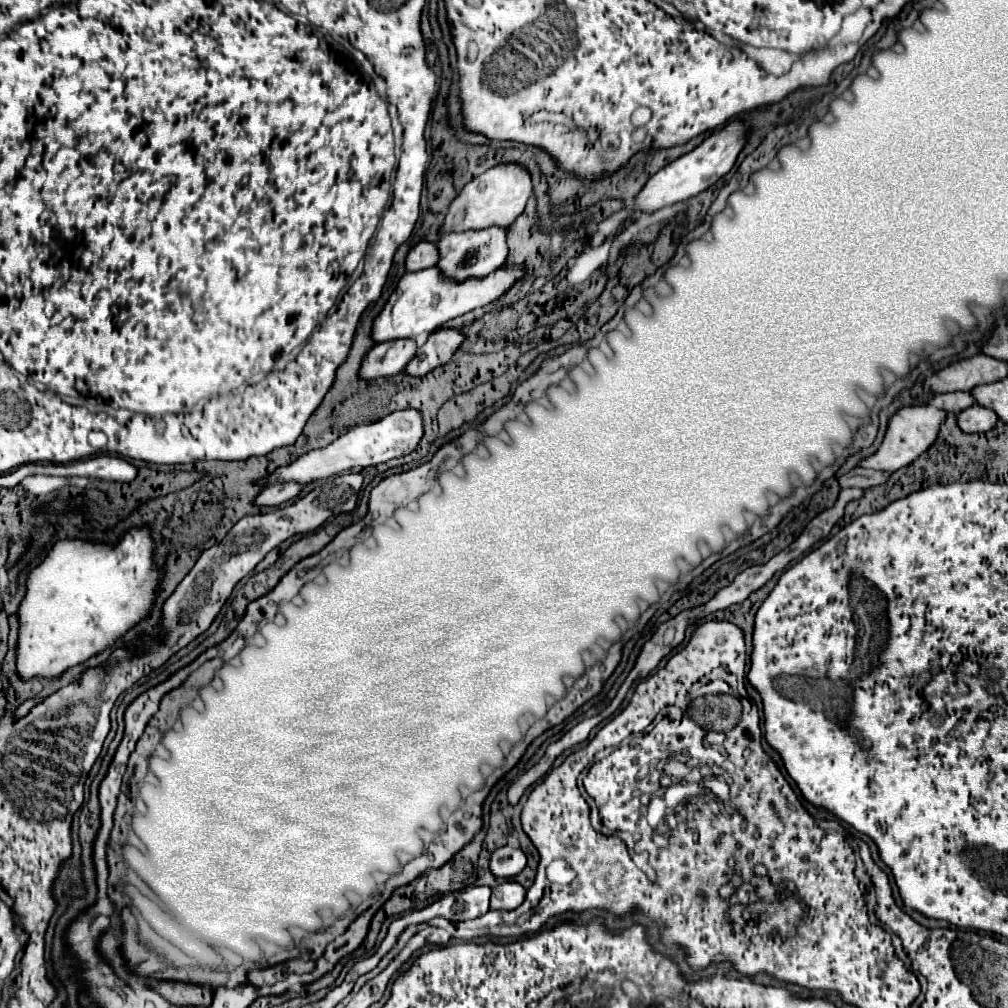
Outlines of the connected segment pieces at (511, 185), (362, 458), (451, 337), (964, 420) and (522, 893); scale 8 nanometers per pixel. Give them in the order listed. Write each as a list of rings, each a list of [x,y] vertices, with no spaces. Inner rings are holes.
[[[500,162],[464,186],[464,190],[456,196],[456,200],[448,208],[442,232],[444,234],[464,232],[470,228],[478,230],[488,228],[492,224],[508,226],[524,212],[526,202],[532,196],[532,188],[534,188],[532,174],[528,172],[526,166],[516,162]]]
[[[400,410],[384,416],[378,422],[372,424],[362,424],[350,428],[346,434],[338,436],[334,442],[330,442],[324,448],[310,450],[298,460],[294,460],[288,466],[276,468],[272,474],[266,474],[264,478],[256,480],[258,486],[270,486],[270,484],[286,484],[286,482],[296,482],[296,484],[310,484],[316,480],[324,480],[330,476],[336,476],[340,472],[348,472],[352,468],[366,468],[366,466],[376,466],[380,462],[388,462],[392,458],[400,458],[410,454],[422,438],[422,416],[418,410]]]
[[[442,328],[432,332],[428,342],[418,348],[416,358],[406,366],[410,376],[424,376],[434,368],[452,360],[452,356],[462,348],[466,334],[462,328]]]
[[[974,406],[966,408],[966,412],[960,412],[958,426],[962,426],[964,432],[988,432],[998,424],[998,416],[986,408],[986,406]]]
[[[506,880],[506,882],[500,882],[492,890],[490,908],[494,908],[494,910],[514,910],[524,902],[524,898],[526,898],[526,888],[522,888],[522,884],[514,882],[514,880]]]

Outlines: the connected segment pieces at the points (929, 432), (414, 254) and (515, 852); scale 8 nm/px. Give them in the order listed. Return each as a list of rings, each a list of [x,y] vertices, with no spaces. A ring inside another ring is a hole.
[[[906,406],[906,408],[898,410],[890,418],[886,438],[884,438],[882,446],[878,448],[878,452],[860,464],[866,468],[890,470],[890,472],[906,468],[908,464],[912,464],[922,452],[926,452],[936,442],[944,420],[946,420],[946,412],[942,412],[940,408],[934,408],[934,406]]]
[[[418,242],[406,258],[406,270],[418,272],[424,268],[432,268],[438,264],[438,258],[440,258],[440,252],[434,242]]]
[[[510,844],[498,848],[492,852],[490,858],[490,870],[496,878],[512,878],[520,874],[526,866],[526,854],[522,848],[514,848]]]

